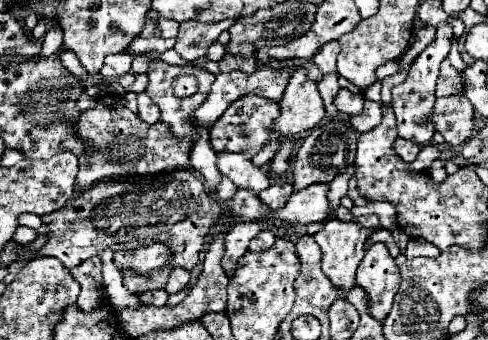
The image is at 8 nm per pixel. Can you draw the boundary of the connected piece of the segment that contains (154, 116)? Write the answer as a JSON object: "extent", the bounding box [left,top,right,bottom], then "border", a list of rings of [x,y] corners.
{"extent":[137,92,159,124],"border":[[[141,92],[139,98],[137,98],[137,102],[139,102],[139,112],[137,112],[137,116],[139,116],[143,122],[147,122],[147,124],[157,124],[157,122],[159,122],[159,108],[151,102],[151,98],[147,96],[147,92]]]}

